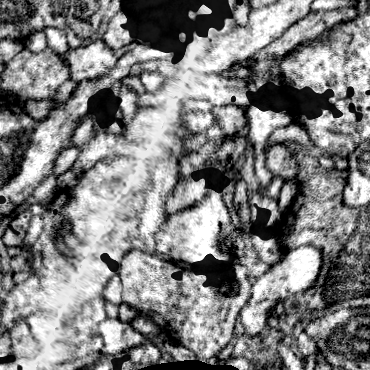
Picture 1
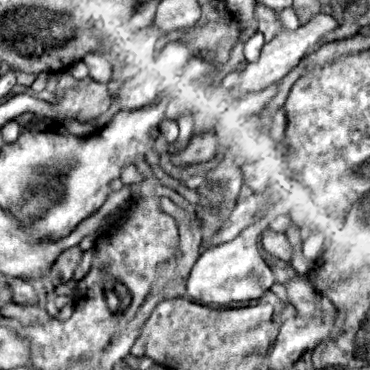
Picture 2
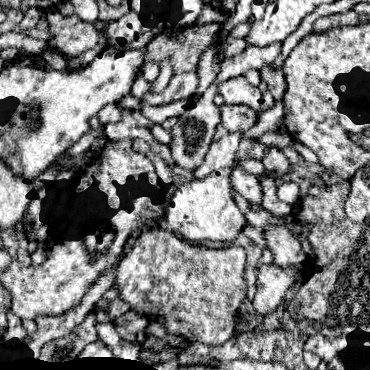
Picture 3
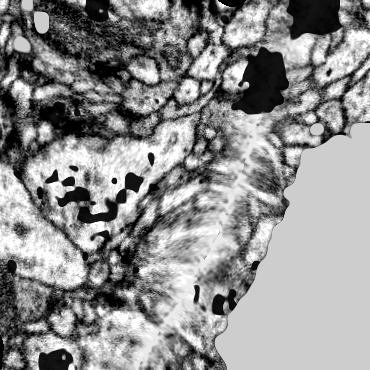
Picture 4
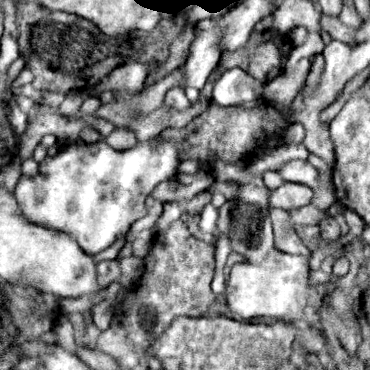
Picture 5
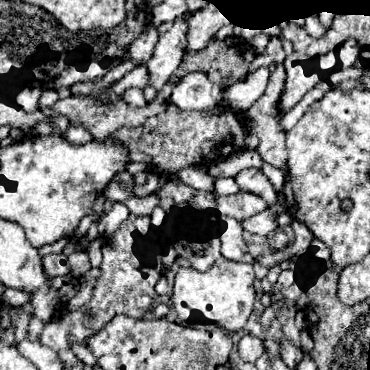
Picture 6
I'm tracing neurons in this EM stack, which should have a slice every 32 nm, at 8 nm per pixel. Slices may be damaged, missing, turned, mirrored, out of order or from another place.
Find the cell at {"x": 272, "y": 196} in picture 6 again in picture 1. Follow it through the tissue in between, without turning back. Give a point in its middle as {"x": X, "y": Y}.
{"x": 220, "y": 90}

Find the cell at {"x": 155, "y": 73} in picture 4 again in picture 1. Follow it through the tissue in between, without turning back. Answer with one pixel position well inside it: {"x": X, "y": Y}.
{"x": 57, "y": 41}

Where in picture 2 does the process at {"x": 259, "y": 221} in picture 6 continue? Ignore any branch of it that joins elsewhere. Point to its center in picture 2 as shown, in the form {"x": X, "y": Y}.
{"x": 245, "y": 214}

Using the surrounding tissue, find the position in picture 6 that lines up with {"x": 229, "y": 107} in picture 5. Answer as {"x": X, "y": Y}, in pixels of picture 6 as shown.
{"x": 186, "y": 111}

